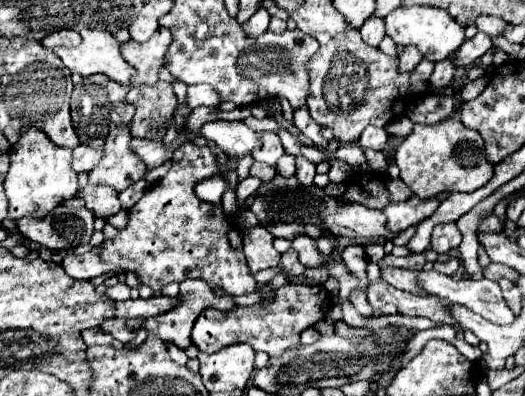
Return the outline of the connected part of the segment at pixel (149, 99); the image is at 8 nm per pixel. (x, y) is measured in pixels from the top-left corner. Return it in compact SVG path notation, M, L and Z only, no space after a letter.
M157 81L153 85L133 87L127 101L135 105L133 135L145 139L163 139L167 123L175 111L175 93L171 83Z

